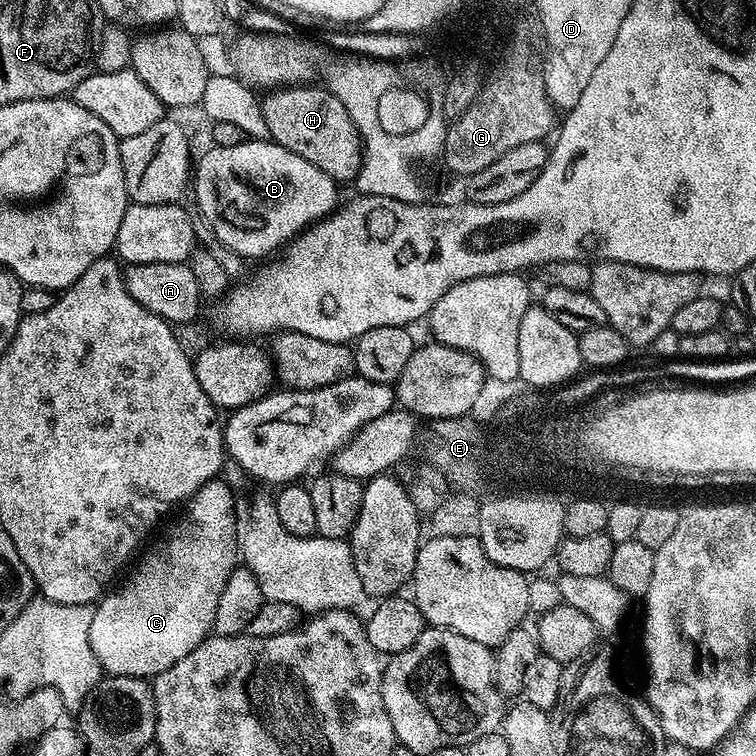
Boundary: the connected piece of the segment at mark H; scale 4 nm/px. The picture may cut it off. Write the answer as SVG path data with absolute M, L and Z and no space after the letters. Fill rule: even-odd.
M323 86L312 87L277 88L260 100L262 118L271 143L298 154L298 158L306 158L306 162L325 172L331 180L355 181L360 165L360 143L352 120L332 92Z

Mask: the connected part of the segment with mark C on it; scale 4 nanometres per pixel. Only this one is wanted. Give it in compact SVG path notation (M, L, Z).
M224 478L204 484L187 501L183 512L184 517L173 526L164 545L154 549L117 592L109 591L94 607L93 621L90 622L90 646L107 675L155 678L170 670L174 662L182 662L182 658L208 639L213 631L214 614L218 614L218 598L222 598L222 590L226 590L230 574L238 567L238 507L232 497L231 486Z

